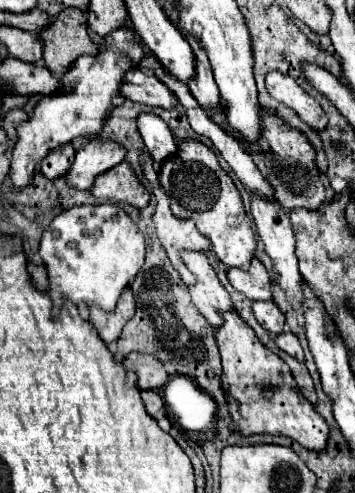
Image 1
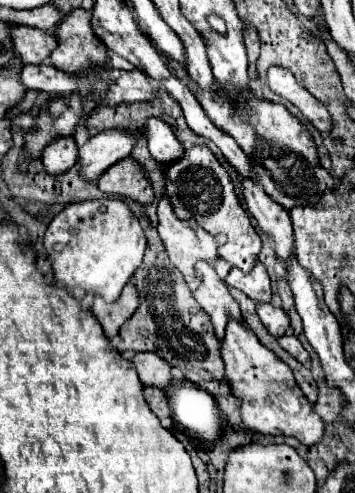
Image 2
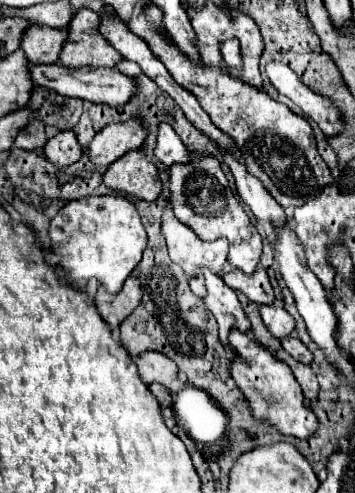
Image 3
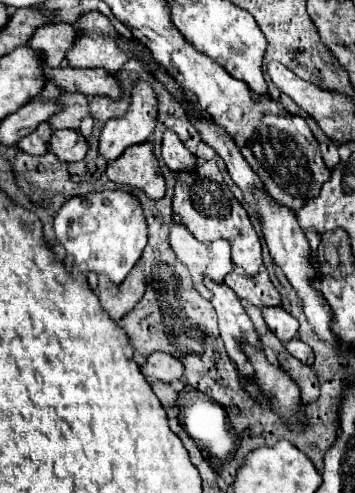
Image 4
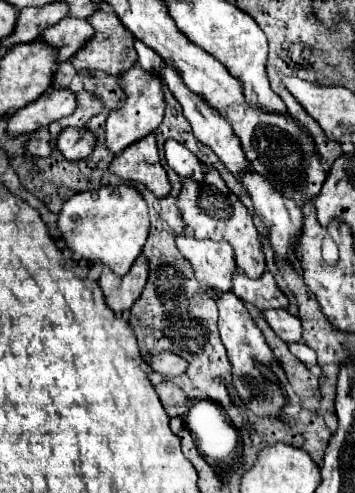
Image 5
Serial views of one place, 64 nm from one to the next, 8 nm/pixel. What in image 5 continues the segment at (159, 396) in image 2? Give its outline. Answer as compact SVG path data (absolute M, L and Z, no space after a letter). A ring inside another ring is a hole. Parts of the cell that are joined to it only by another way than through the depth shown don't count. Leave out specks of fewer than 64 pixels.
M162 382L160 386L156 386L156 392L158 392L160 402L162 402L164 410L168 412L168 416L180 416L180 414L188 412L186 394L174 382Z

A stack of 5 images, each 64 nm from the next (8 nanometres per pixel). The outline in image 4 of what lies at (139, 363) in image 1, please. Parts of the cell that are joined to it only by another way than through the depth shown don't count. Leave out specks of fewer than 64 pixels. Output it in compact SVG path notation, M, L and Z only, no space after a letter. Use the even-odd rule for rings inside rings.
M154 352L146 358L146 364L142 366L142 374L146 378L154 376L162 382L174 382L174 380L182 378L184 366L180 364L180 360L176 360L174 356L166 354L166 352Z

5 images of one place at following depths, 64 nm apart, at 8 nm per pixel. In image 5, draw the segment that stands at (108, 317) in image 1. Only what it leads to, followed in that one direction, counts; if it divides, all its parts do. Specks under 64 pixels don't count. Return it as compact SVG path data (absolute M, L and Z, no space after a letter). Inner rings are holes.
M140 254L128 274L116 276L110 268L104 268L98 282L104 290L106 304L116 314L122 314L132 308L132 304L136 302L136 296L140 296L140 292L146 284L146 278L148 278L148 258L144 254Z

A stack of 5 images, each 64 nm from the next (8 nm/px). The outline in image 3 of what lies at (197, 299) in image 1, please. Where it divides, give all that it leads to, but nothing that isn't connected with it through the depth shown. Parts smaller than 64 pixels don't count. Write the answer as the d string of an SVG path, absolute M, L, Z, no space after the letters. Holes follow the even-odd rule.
M204 268L204 278L208 288L208 296L204 298L204 304L216 316L216 322L220 326L220 342L224 346L230 346L228 342L230 330L238 328L240 332L250 332L250 322L236 298L236 292L230 286L226 286L220 276Z

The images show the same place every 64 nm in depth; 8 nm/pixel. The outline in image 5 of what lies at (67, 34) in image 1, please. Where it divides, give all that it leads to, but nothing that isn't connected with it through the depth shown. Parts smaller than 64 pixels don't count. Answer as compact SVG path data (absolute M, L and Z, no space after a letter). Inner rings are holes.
M104 8L100 12L96 12L94 16L88 18L88 22L94 26L96 34L94 38L74 56L72 64L76 70L100 70L100 72L106 72L106 74L114 74L118 76L120 72L126 72L130 70L138 58L136 58L136 50L134 50L134 36L132 32L128 32L124 28L124 24L120 24L120 18L116 16L116 12L112 12L110 8Z

